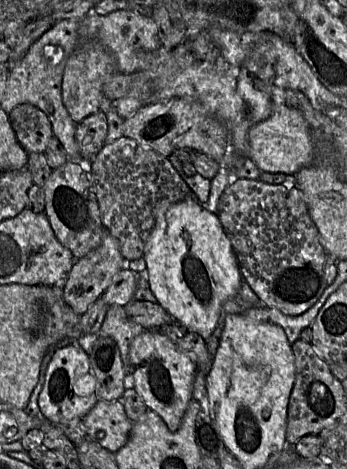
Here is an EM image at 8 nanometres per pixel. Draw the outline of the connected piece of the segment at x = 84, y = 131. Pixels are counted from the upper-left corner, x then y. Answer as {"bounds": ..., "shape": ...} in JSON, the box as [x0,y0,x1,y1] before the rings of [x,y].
{"bounds":[75,110,107,161],"shape":[[[101,110],[77,124],[75,139],[84,160],[92,161],[101,151],[105,145],[107,133],[107,116]]]}

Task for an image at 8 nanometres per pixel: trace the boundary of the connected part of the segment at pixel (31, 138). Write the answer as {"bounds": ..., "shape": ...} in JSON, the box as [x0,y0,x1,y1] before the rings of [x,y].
{"bounds":[9,103,54,153],"shape":[[[30,103],[16,106],[9,114],[17,141],[28,153],[44,153],[54,136],[47,115]]]}

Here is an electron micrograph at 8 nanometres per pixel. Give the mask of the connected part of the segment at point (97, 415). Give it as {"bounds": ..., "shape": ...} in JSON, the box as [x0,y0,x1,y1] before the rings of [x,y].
{"bounds":[82,400,133,453],"shape":[[[98,400],[82,419],[88,438],[113,453],[128,442],[133,426],[121,400]]]}

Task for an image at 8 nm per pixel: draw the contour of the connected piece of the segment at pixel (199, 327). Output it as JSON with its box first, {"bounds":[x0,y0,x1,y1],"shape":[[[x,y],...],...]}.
{"bounds":[143,199,243,340],"shape":[[[185,199],[170,205],[163,214],[157,216],[154,227],[146,242],[143,258],[146,262],[148,282],[157,302],[171,315],[173,320],[181,322],[188,328],[189,331],[193,331],[199,334],[204,340],[207,340],[216,328],[221,314],[221,306],[226,300],[239,294],[239,288],[243,279],[231,242],[219,220],[218,215],[208,211],[196,199]]]}

